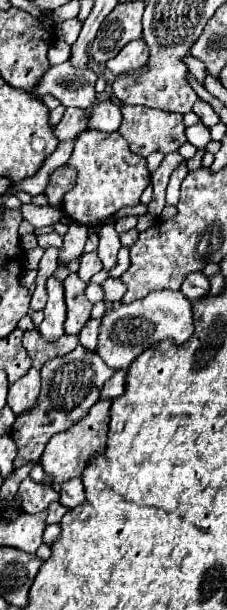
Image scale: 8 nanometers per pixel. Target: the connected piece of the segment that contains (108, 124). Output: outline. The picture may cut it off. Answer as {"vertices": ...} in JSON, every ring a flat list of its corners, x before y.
{"vertices":[[113,101,97,103,89,113,89,129,113,133,119,129,119,123,121,123,121,111]]}

